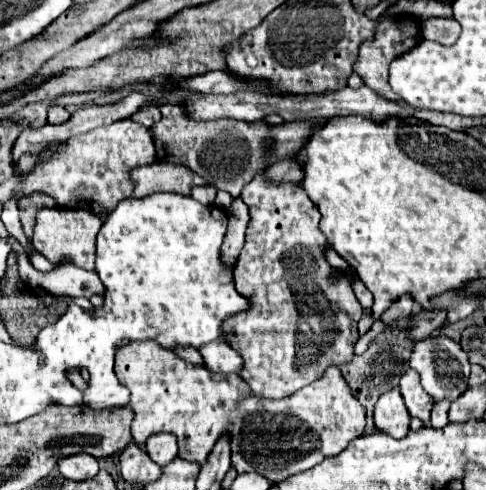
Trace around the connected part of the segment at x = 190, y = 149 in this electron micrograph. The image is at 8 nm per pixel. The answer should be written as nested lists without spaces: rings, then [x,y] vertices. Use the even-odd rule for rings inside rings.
[[[162,104],[160,106],[162,120],[150,128],[156,156],[160,162],[170,164],[184,164],[188,158],[188,168],[204,178],[206,184],[214,186],[216,190],[226,190],[232,198],[238,198],[242,188],[252,182],[264,166],[290,156],[300,148],[308,138],[312,124],[322,120],[310,122],[284,122],[280,126],[268,126],[268,122],[240,122],[240,120],[214,120],[214,122],[194,122],[186,118],[186,106],[182,104]],[[272,142],[270,148],[266,144]]]

